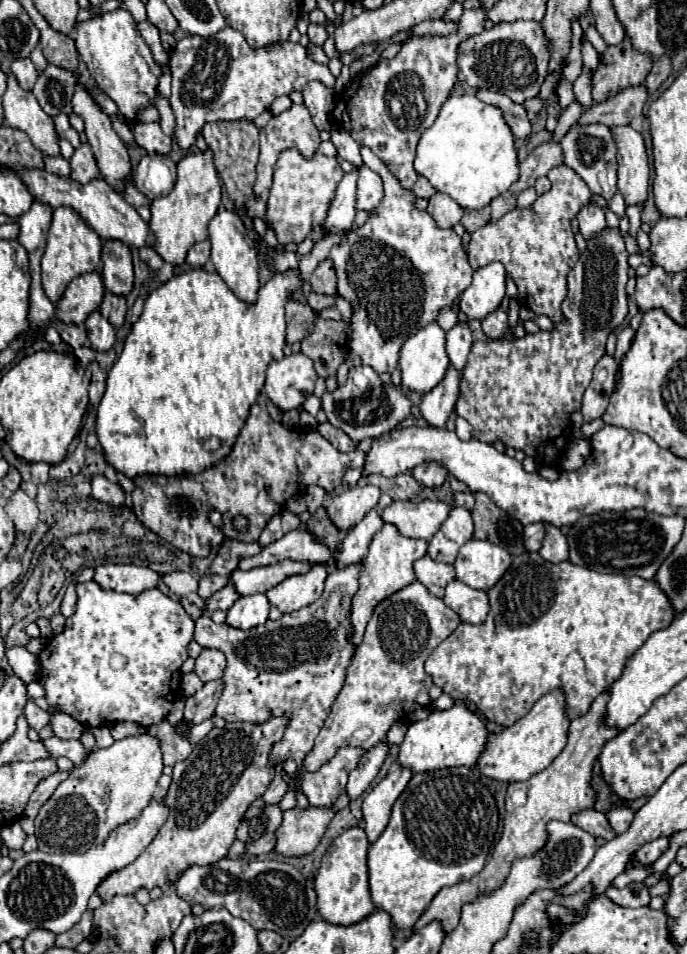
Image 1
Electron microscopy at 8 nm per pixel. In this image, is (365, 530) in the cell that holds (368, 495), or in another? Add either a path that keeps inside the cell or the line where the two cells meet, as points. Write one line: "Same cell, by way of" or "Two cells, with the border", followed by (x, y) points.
Two cells, with the border (345, 534), (352, 527), (360, 523), (360, 521), (363, 521), (364, 517), (372, 509), (377, 508)

